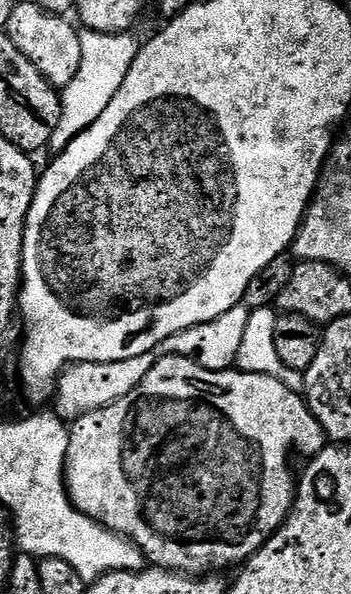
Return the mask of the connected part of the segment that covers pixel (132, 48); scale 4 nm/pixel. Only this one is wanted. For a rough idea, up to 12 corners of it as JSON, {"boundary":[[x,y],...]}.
{"boundary":[[81,32],[79,74],[58,133],[94,124],[119,94],[142,41]]}

